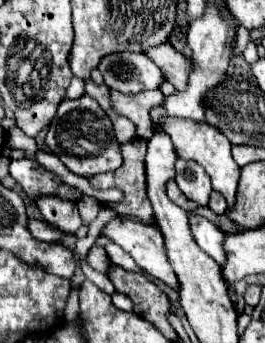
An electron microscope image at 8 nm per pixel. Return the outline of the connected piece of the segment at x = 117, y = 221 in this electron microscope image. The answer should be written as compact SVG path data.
M116 216L102 226L102 236L124 248L146 274L178 290L178 280L166 258L162 232L156 226Z

